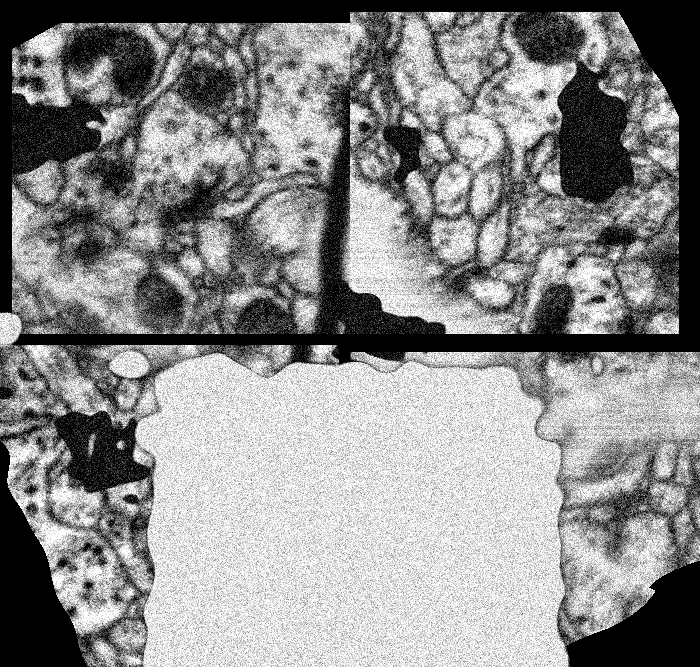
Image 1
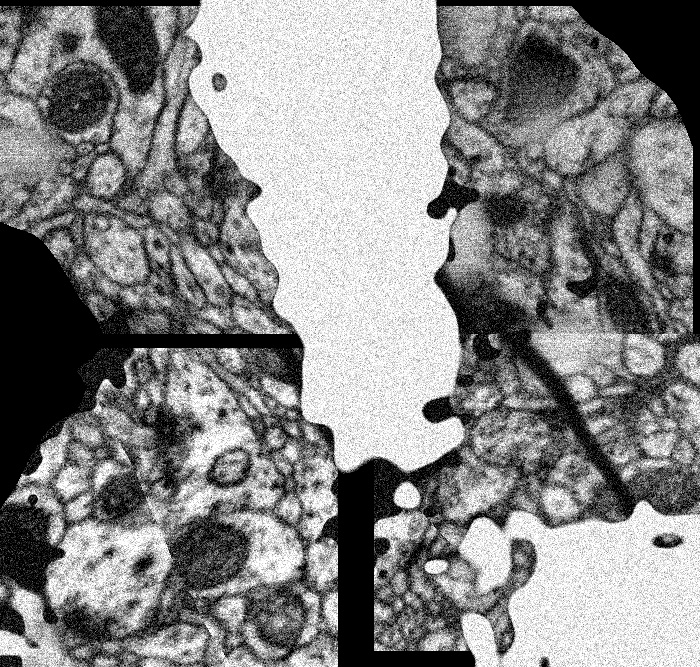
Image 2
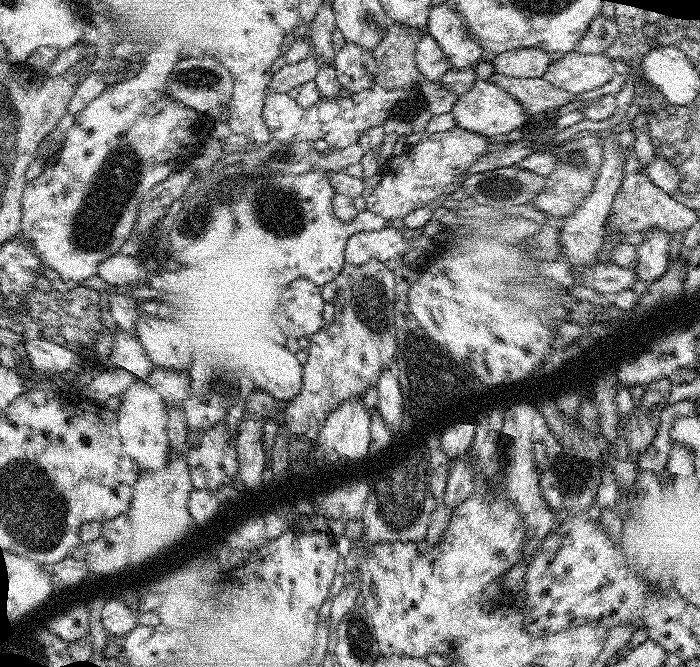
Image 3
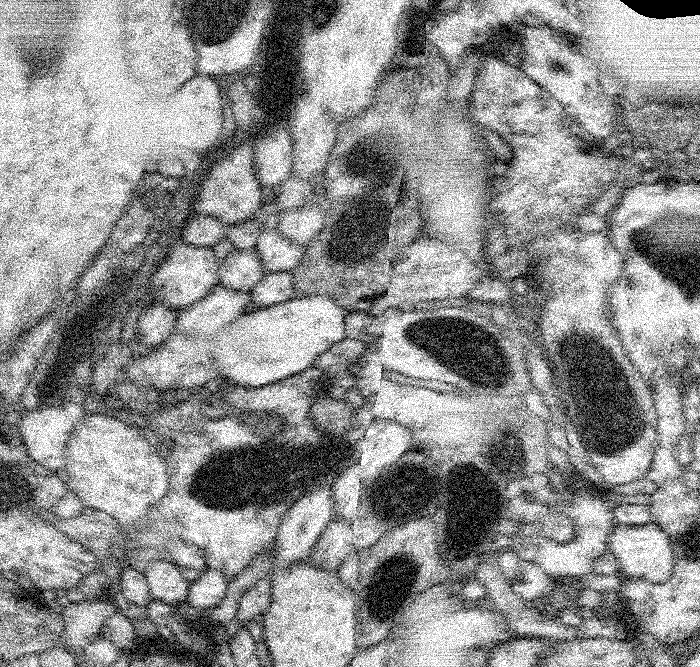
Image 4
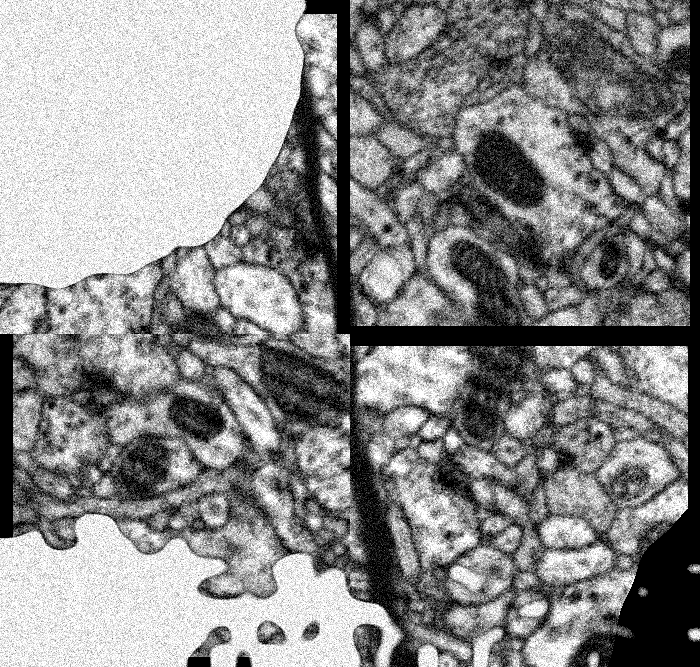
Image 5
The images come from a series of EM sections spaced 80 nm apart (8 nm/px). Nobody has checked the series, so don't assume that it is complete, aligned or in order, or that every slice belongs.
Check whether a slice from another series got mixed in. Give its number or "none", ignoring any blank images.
4

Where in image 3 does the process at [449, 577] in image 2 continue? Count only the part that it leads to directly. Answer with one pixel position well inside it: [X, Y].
[486, 111]

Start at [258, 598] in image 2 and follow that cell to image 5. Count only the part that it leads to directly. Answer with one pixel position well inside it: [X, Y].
[312, 338]

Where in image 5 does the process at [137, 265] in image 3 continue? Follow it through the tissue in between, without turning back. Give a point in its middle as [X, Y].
[444, 173]

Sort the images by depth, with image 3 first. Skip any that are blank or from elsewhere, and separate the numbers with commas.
3, 5, 1, 2

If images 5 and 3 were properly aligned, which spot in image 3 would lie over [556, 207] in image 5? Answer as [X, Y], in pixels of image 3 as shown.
[128, 149]

